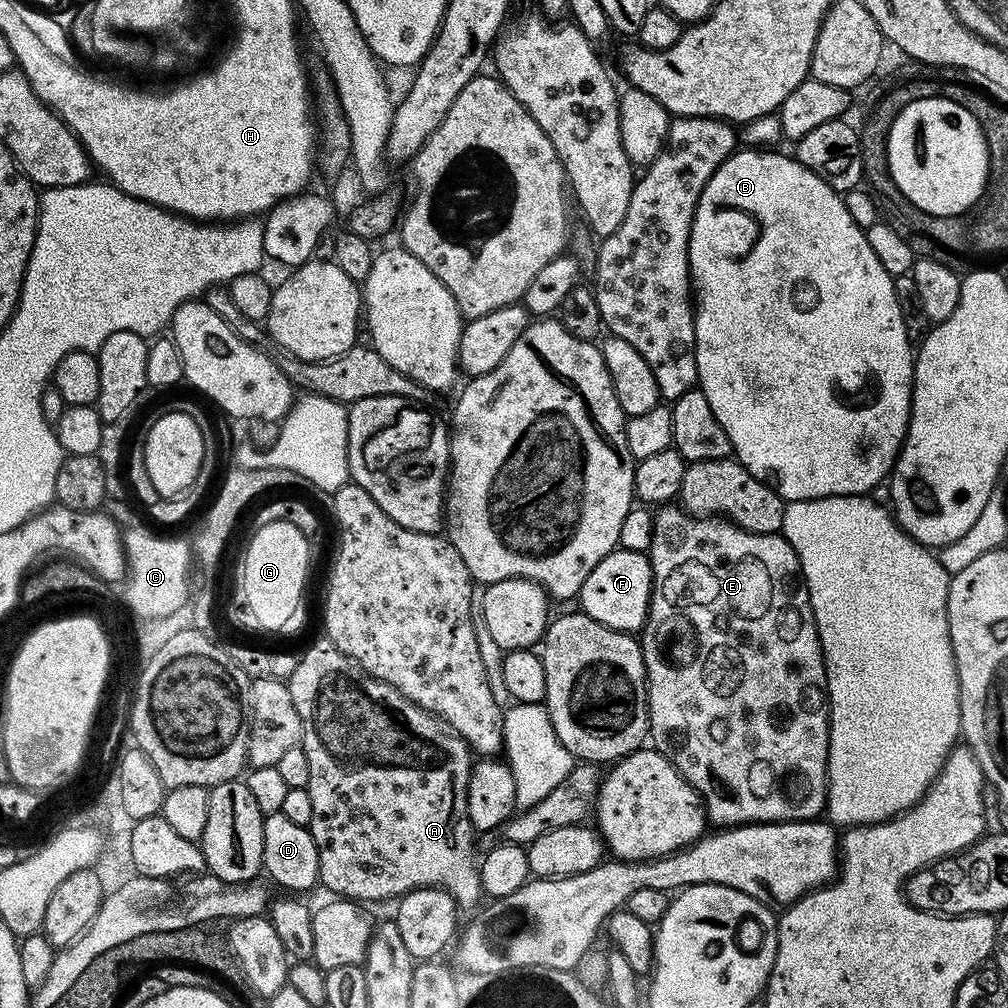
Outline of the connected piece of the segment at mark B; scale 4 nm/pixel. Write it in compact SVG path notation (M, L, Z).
M737 150L718 166L716 173L706 182L706 186L700 195L700 201L696 207L696 213L692 219L690 230L690 242L688 243L688 275L694 293L694 315L696 318L696 378L699 391L706 394L706 402L710 402L710 410L714 410L714 418L718 418L718 426L726 430L726 438L730 438L732 456L740 461L754 478L758 478L763 484L769 484L786 502L793 500L817 500L827 496L862 496L871 493L871 488L876 488L880 483L889 479L890 473L895 469L896 458L904 446L904 436L908 432L908 417L912 415L912 369L914 367L914 344L908 338L908 331L902 318L902 310L898 306L896 297L896 282L878 262L878 254L870 250L868 233L856 225L854 218L850 218L850 210L846 210L844 197L835 192L818 174L814 174L806 166L802 166L799 160L786 156L780 150Z

